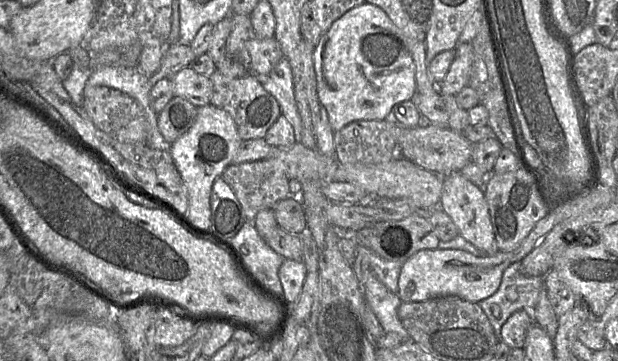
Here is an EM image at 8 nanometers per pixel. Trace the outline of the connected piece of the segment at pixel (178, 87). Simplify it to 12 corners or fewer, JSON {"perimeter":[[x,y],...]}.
{"perimeter":[[187,67],[171,77],[174,97],[210,105],[209,77]]}

